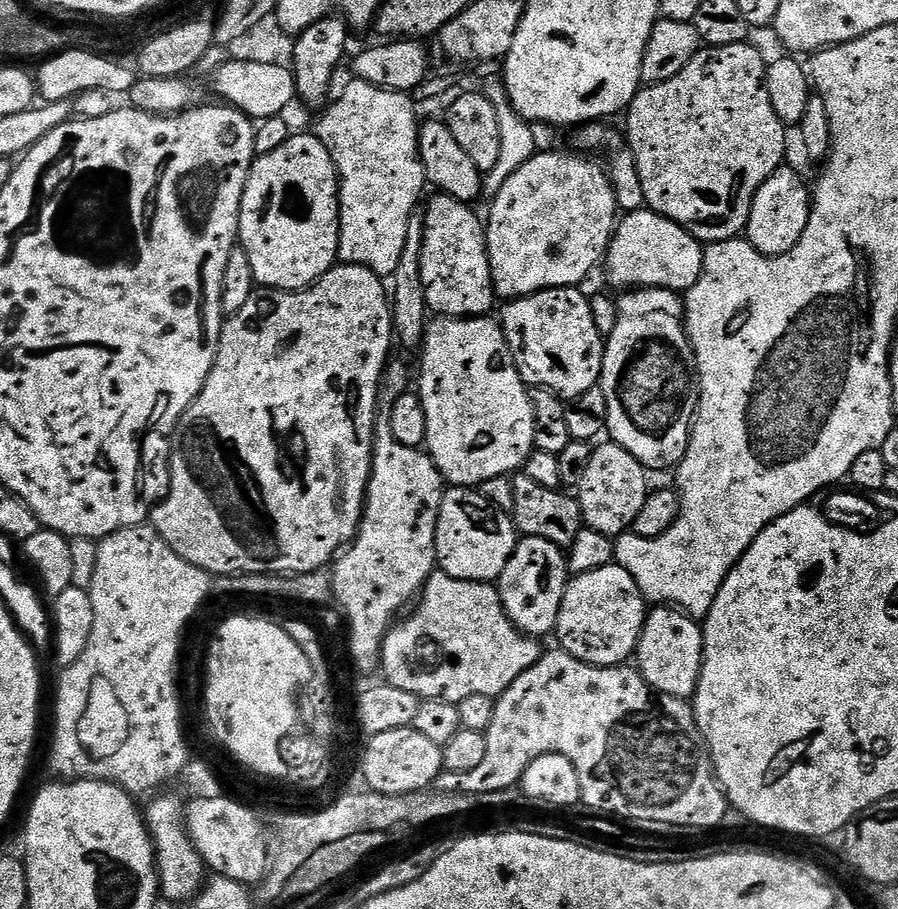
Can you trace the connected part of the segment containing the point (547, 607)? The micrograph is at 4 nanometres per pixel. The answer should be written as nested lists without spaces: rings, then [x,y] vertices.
[[[520,536],[514,554],[510,562],[506,562],[506,570],[502,570],[498,581],[500,600],[516,629],[528,636],[551,637],[556,631],[558,610],[562,606],[569,579],[570,569],[565,549],[559,548],[554,542],[546,542],[546,538]]]

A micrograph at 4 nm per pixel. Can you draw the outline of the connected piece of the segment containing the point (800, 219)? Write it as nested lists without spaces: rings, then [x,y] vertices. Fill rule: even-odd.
[[[788,167],[777,168],[770,178],[766,178],[766,182],[762,182],[750,210],[746,237],[752,243],[749,245],[764,256],[781,256],[794,250],[812,213],[809,181],[807,184],[794,169]]]

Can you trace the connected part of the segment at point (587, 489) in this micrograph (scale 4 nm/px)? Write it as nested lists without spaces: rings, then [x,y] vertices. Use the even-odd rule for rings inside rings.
[[[611,442],[597,443],[592,450],[590,467],[586,469],[578,489],[585,525],[598,530],[598,534],[613,538],[625,535],[631,529],[634,518],[638,518],[642,511],[642,505],[646,503],[650,491],[647,475],[649,473],[638,462],[638,458],[634,458],[634,454],[622,446]]]

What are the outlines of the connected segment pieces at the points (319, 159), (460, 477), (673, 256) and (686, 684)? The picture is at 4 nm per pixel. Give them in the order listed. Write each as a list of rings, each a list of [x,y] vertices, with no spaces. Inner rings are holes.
[[[309,134],[309,136],[289,135],[288,140],[282,142],[282,146],[278,146],[278,150],[270,150],[270,154],[257,156],[252,161],[246,190],[242,194],[238,244],[239,247],[246,250],[246,258],[250,258],[250,270],[254,270],[254,278],[261,289],[275,288],[282,292],[298,292],[302,288],[309,288],[334,267],[340,255],[340,177],[336,171],[336,163],[332,160],[330,150],[326,150],[326,146],[320,141],[319,136],[315,134]]]
[[[458,316],[455,318],[436,318],[429,323],[422,345],[420,356],[420,388],[418,394],[422,398],[422,407],[426,410],[426,438],[424,439],[426,451],[438,466],[438,470],[449,485],[462,488],[484,486],[487,480],[496,480],[499,476],[507,477],[523,469],[524,464],[532,457],[536,443],[534,442],[534,406],[530,406],[528,397],[530,388],[524,383],[516,363],[512,357],[510,346],[506,342],[506,334],[495,319],[488,316]]]
[[[651,210],[629,212],[619,217],[616,231],[608,243],[608,280],[619,290],[665,288],[687,293],[702,274],[705,245],[670,218]]]
[[[653,607],[644,617],[644,629],[634,653],[634,660],[653,692],[691,701],[695,697],[704,665],[703,627],[679,608]]]

